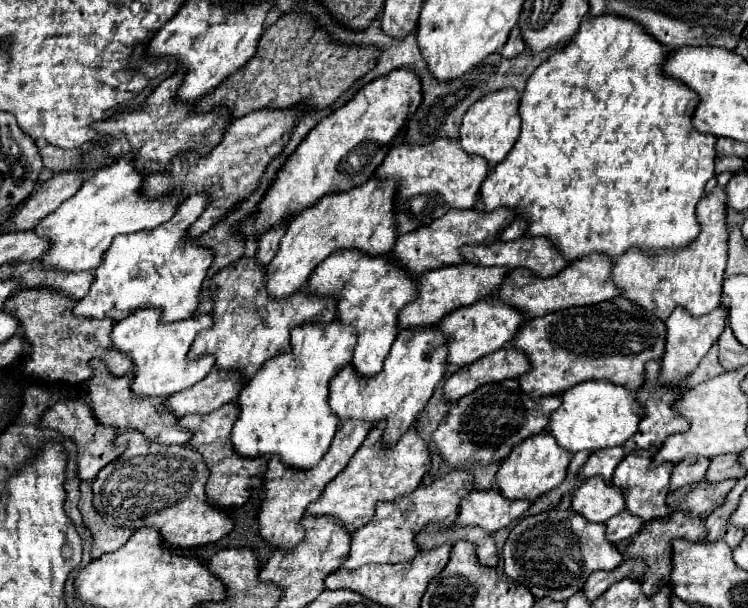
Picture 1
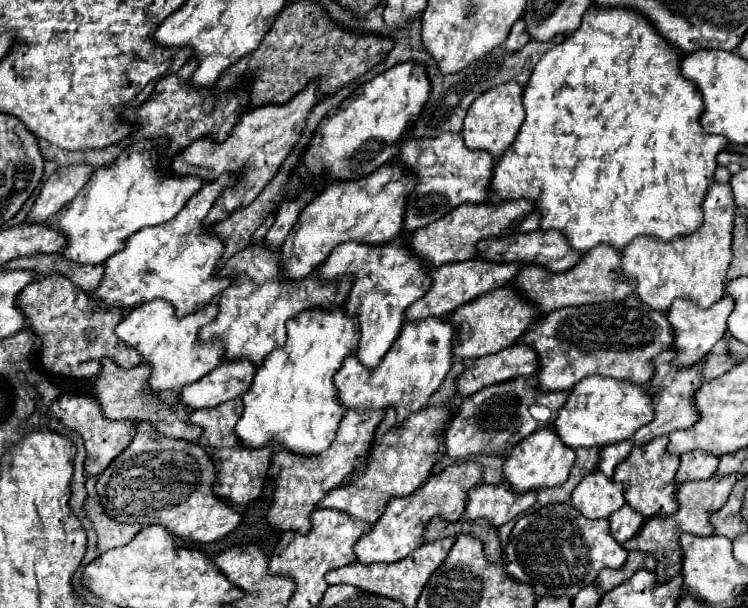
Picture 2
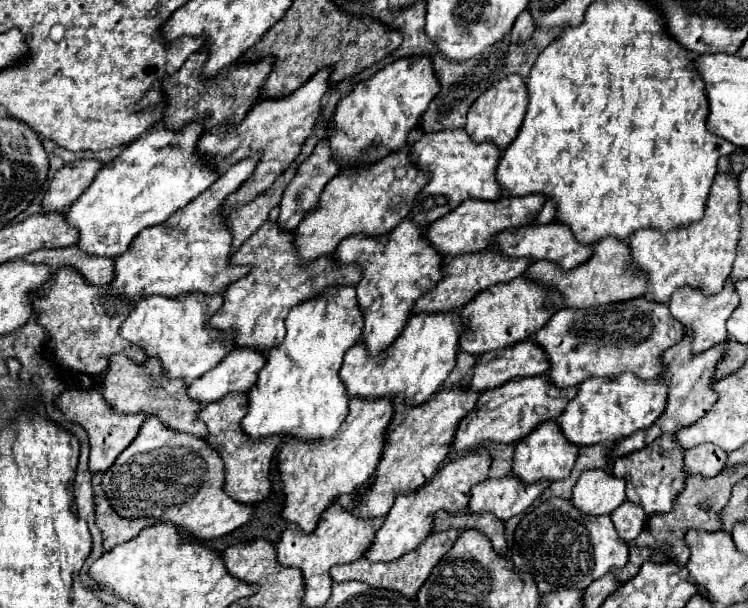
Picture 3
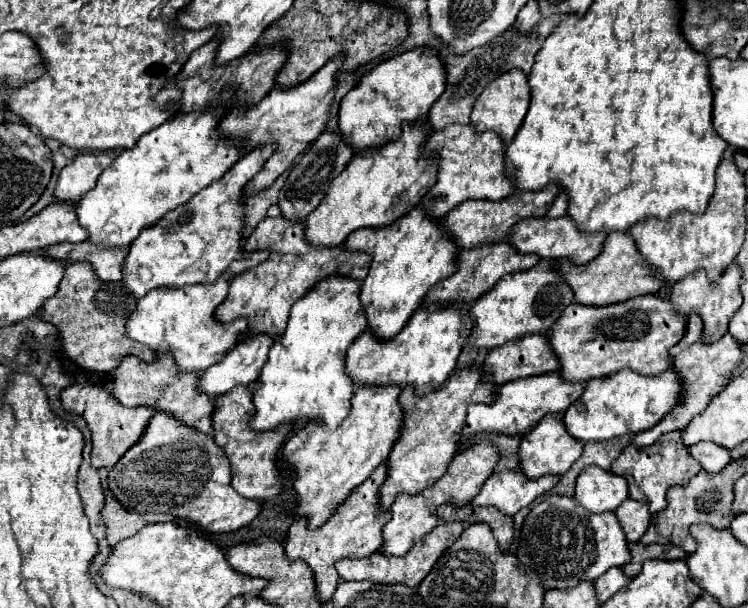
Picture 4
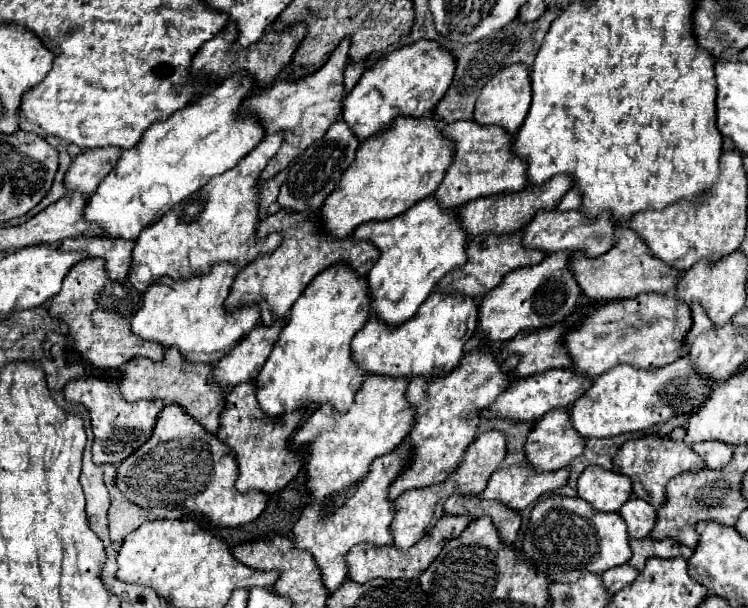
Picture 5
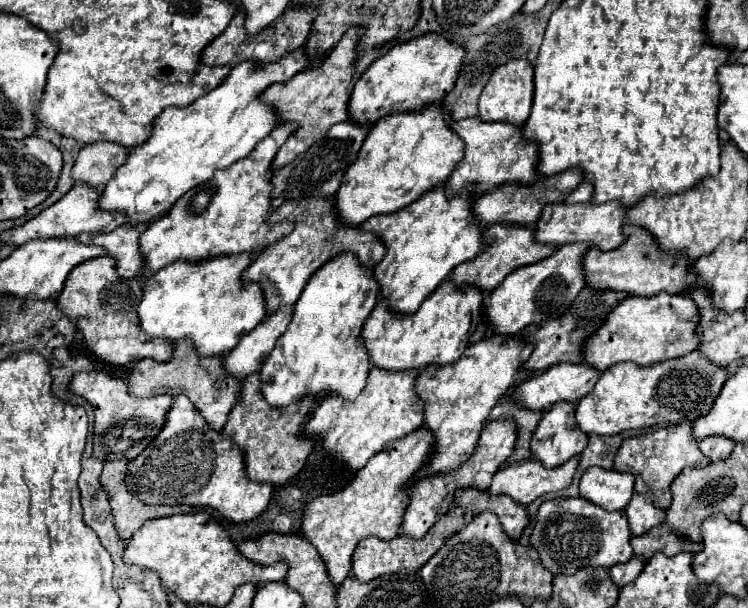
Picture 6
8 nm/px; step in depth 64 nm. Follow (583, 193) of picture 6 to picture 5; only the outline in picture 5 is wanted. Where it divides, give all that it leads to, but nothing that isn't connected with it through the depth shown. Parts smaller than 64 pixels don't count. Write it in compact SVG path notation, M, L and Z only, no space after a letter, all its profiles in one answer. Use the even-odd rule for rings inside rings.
M570 188L566 194L564 194L564 198L560 200L560 204L556 206L556 210L576 210L576 204L580 204L580 200L576 200L576 192L574 192L574 188Z

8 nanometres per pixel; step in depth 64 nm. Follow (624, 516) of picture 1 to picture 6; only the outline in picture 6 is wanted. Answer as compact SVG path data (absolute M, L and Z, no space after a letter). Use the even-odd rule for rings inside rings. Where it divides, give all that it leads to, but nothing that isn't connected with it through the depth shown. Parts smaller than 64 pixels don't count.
M640 494L632 496L632 500L624 508L624 514L628 518L632 536L644 536L654 526L664 522L664 510L654 506L654 502L650 498L640 496Z

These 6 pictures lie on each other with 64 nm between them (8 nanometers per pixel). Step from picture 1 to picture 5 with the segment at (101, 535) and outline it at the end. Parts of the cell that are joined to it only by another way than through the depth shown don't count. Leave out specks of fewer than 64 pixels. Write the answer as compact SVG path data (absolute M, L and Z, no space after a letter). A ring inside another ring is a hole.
M104 474L104 482L106 488L110 490L110 508L108 508L108 528L110 528L110 540L114 544L120 544L130 532L134 532L138 526L142 526L148 520L156 520L156 518L172 518L172 516L180 516L180 512L142 512L142 508L136 508L136 504L128 504L128 500L124 500L124 496L120 496L120 490L116 488L116 484L112 484L112 480L116 478L114 474Z

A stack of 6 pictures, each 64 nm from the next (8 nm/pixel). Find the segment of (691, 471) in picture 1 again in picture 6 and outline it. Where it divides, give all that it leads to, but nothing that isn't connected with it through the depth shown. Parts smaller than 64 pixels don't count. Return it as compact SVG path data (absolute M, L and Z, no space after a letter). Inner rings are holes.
M710 436L708 440L702 440L700 444L700 452L710 460L710 462L724 462L730 458L732 454L732 440L724 440L722 436Z

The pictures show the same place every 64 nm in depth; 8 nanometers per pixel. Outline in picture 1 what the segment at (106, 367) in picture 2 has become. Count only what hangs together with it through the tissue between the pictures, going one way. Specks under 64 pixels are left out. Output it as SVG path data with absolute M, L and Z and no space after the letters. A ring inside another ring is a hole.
M92 360L88 366L94 372L90 382L88 382L90 408L92 408L94 418L102 426L116 428L118 432L138 430L148 440L154 440L154 442L164 444L164 446L188 442L188 432L184 432L182 428L176 428L176 418L168 412L168 408L164 408L164 400L136 400L136 396L132 396L132 392L128 392L128 380L130 378L108 376L108 372L104 372L104 364L100 364L100 360Z

